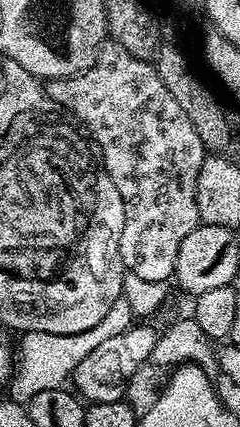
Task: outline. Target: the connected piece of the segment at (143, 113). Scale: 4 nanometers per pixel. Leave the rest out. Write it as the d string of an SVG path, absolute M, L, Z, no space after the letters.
M113 42L103 47L97 62L88 70L75 76L45 81L44 89L48 98L52 98L52 102L60 105L62 111L84 129L114 189L124 202L126 221L124 230L120 230L118 243L118 256L123 269L147 282L166 284L173 277L180 242L184 242L184 238L188 238L188 234L192 234L200 223L196 206L196 178L208 153L192 122L188 122L188 114L184 114L180 102L172 98L168 86L160 82L160 74L151 61L136 58L128 54L124 46Z

